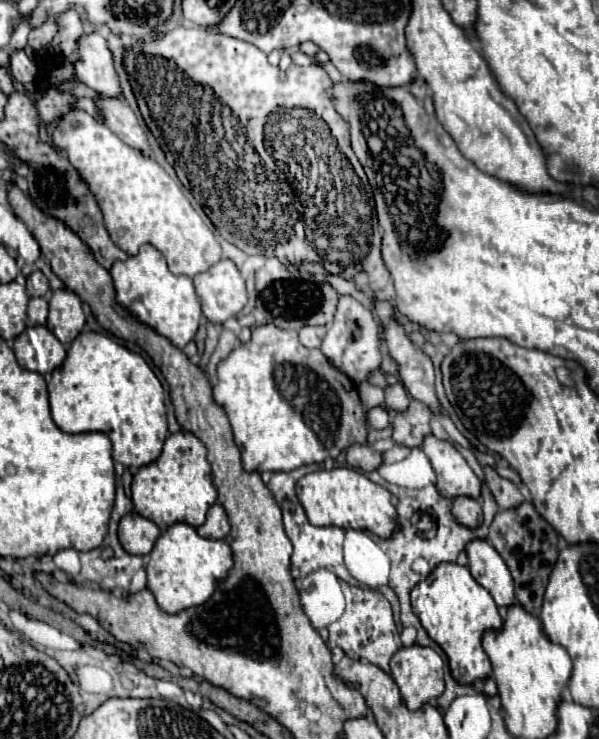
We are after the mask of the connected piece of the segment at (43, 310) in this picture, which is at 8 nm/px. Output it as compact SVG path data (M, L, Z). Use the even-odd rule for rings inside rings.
M30 298L30 304L28 304L28 326L46 324L46 316L48 316L48 302L44 298Z

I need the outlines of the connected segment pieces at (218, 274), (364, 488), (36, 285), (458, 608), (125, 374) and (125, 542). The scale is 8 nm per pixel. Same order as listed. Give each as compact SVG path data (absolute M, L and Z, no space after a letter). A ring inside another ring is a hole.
M222 258L210 270L196 274L194 288L202 302L202 314L216 324L236 316L248 302L244 278L228 258Z
M336 466L332 470L320 470L306 474L298 480L298 500L302 502L310 524L314 526L338 526L338 528L354 528L354 530L368 530L380 538L390 538L396 528L396 508L392 504L392 494L366 478L362 472Z
M36 270L26 278L26 292L28 296L44 296L48 292L48 278Z
M456 562L438 564L428 578L412 588L412 608L428 636L446 652L450 672L460 684L486 680L492 674L490 660L482 650L482 634L486 630L500 630L502 618L490 592L472 578L466 566Z
M82 332L72 342L66 360L58 366L48 382L50 392L50 410L56 426L64 432L104 432L112 440L112 458L124 466L146 466L154 462L160 452L162 444L168 436L168 422L166 422L166 408L164 408L164 390L152 368L146 360L128 350L126 346L118 344L114 338L98 332Z
M138 512L126 514L118 526L118 536L120 536L122 548L126 552L138 554L138 556L144 556L152 550L158 534L160 534L160 528L154 522L142 518Z

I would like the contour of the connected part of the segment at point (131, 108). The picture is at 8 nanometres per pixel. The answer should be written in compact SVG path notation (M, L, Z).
M128 82L128 88L123 88L122 98L102 98L96 100L98 114L102 122L128 146L150 154L150 146L144 136L144 126L138 118L143 118Z

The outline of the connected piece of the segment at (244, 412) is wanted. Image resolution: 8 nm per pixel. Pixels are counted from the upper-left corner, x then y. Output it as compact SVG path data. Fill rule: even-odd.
M274 324L252 328L252 340L234 348L228 358L218 364L218 384L214 400L226 410L234 440L242 452L244 470L248 472L290 472L304 464L336 458L342 448L354 442L366 442L366 410L358 398L356 386L346 374L330 366L322 350L308 350L300 344L296 330L280 330Z

